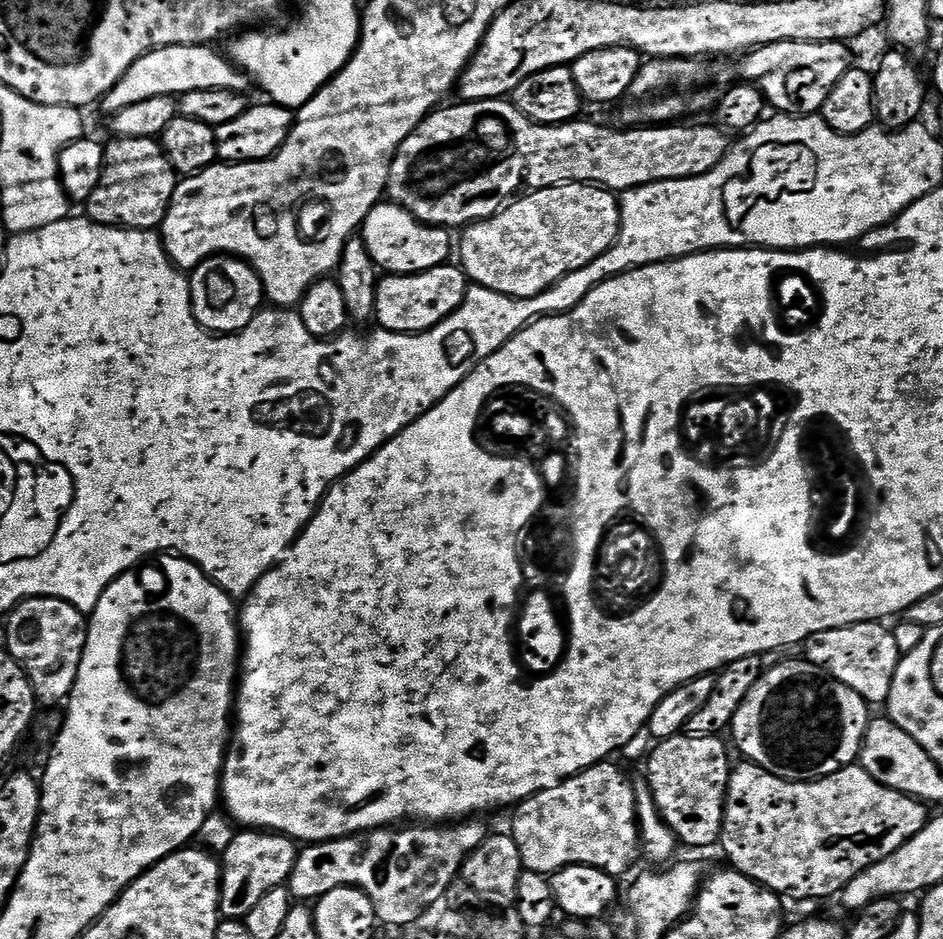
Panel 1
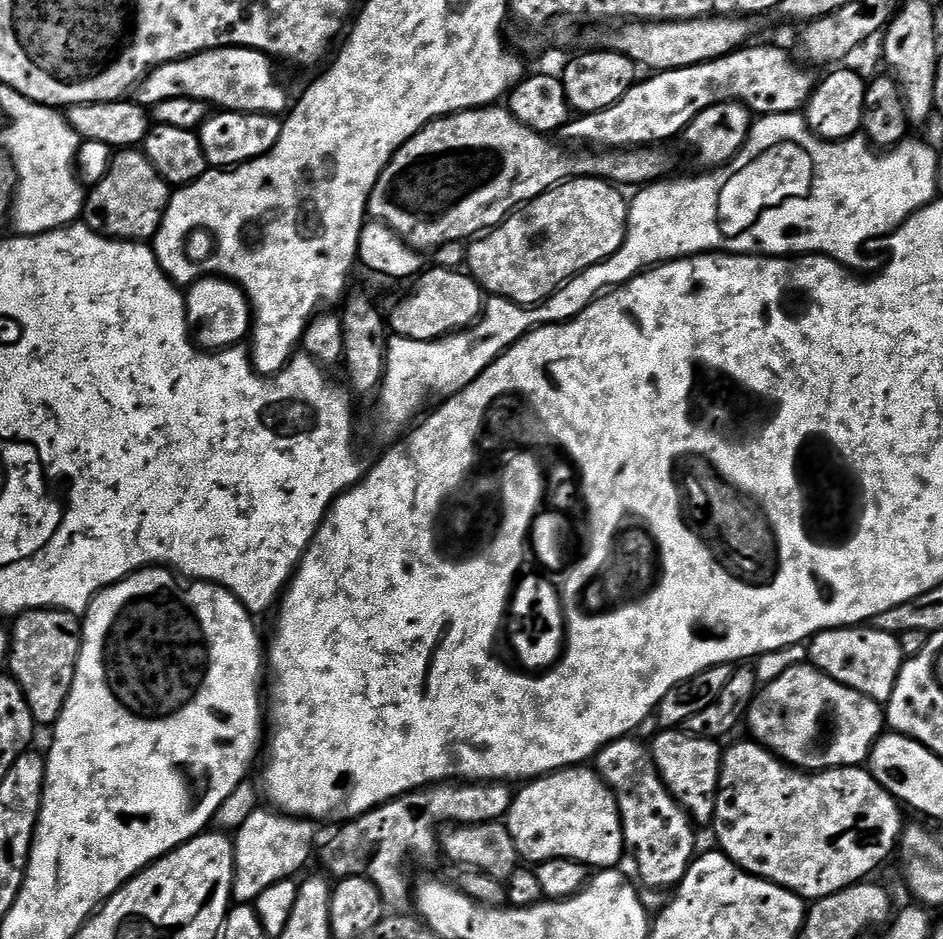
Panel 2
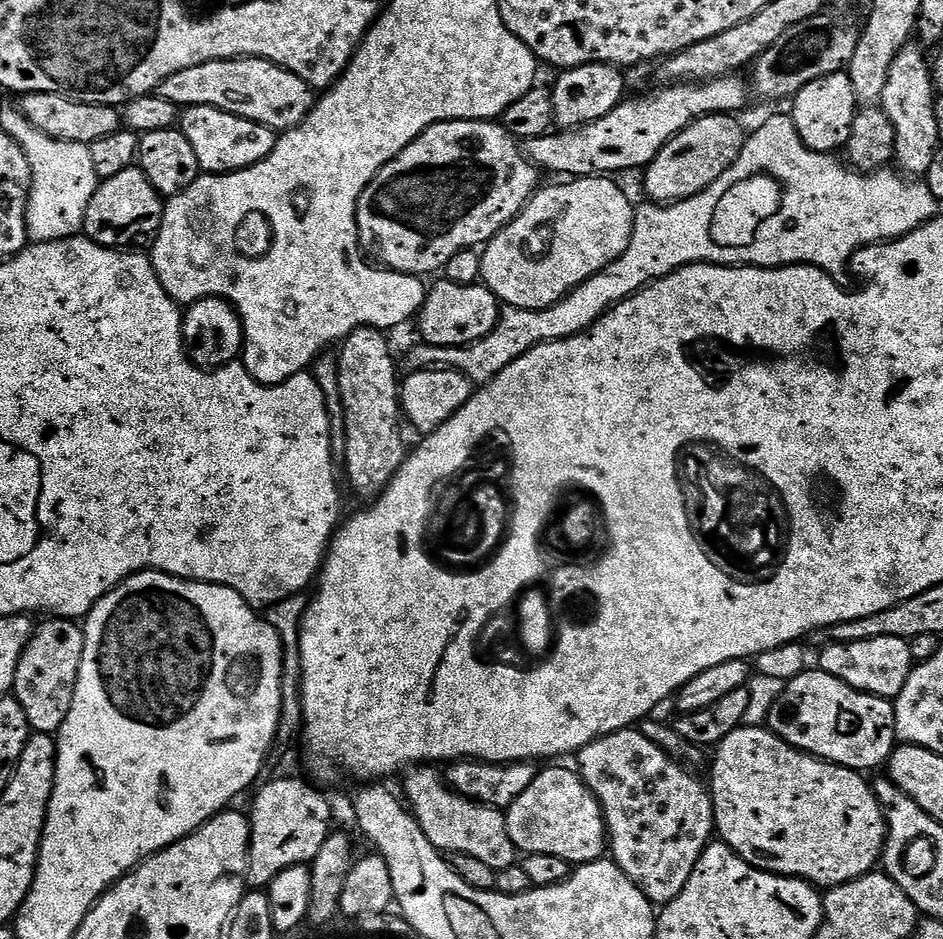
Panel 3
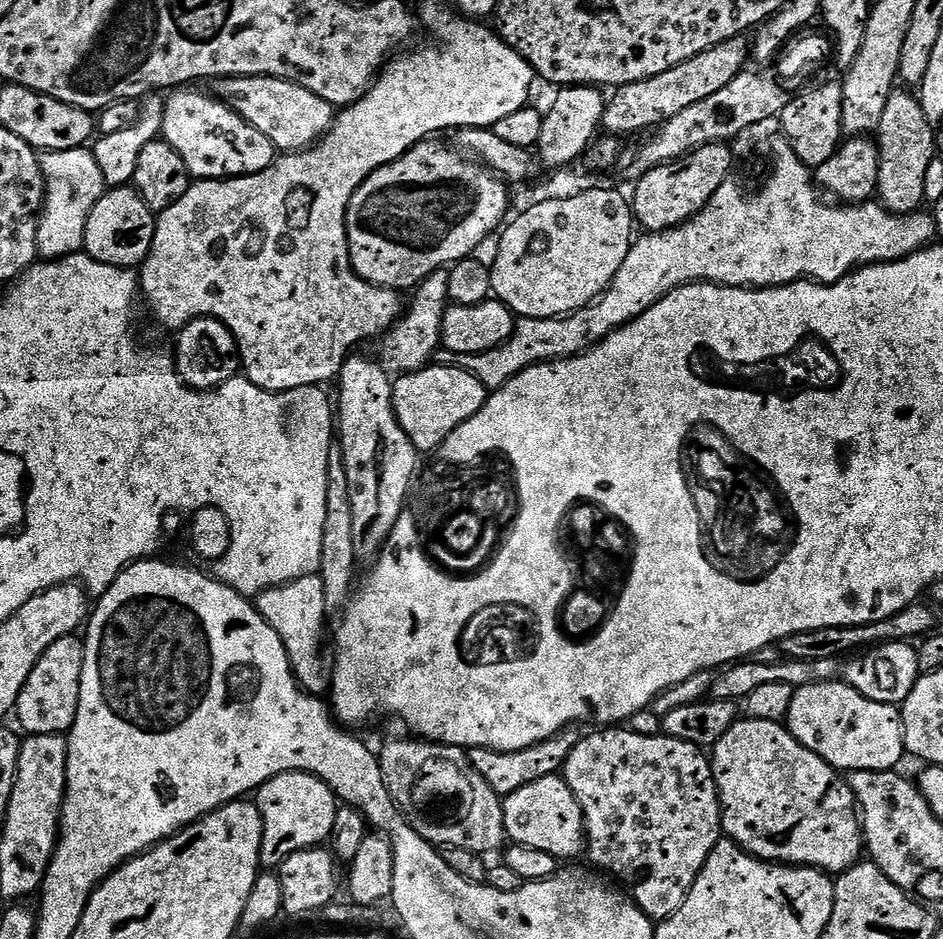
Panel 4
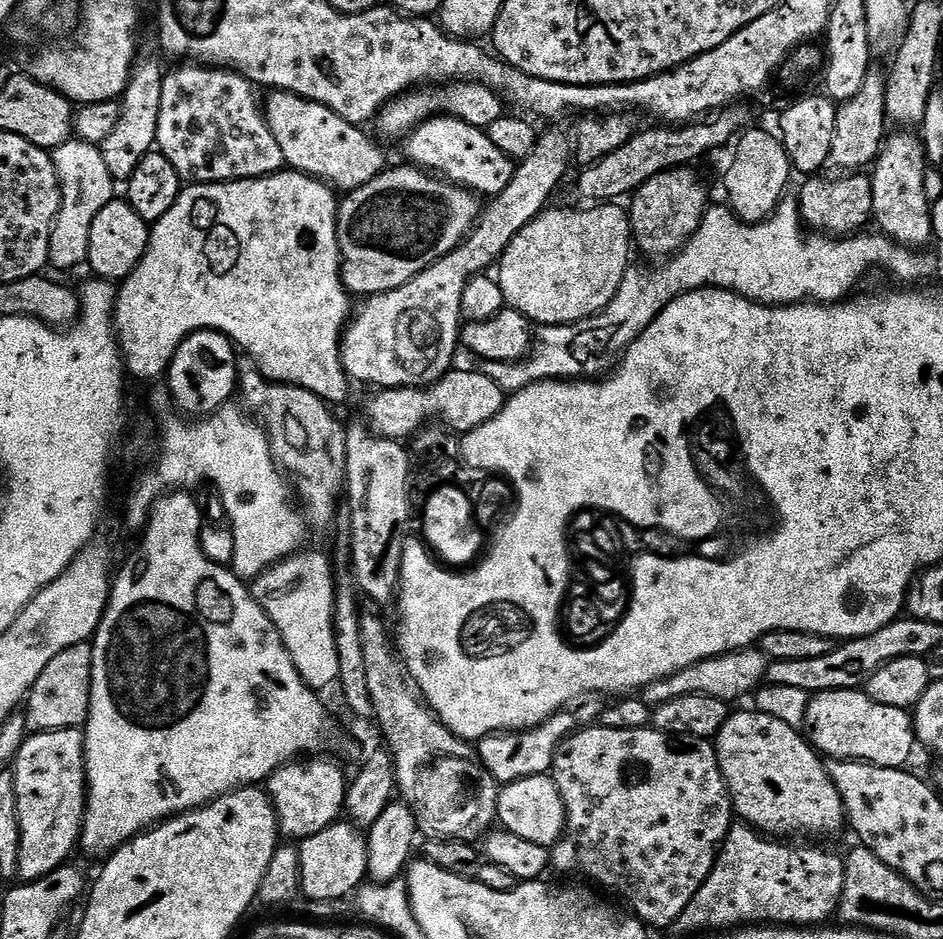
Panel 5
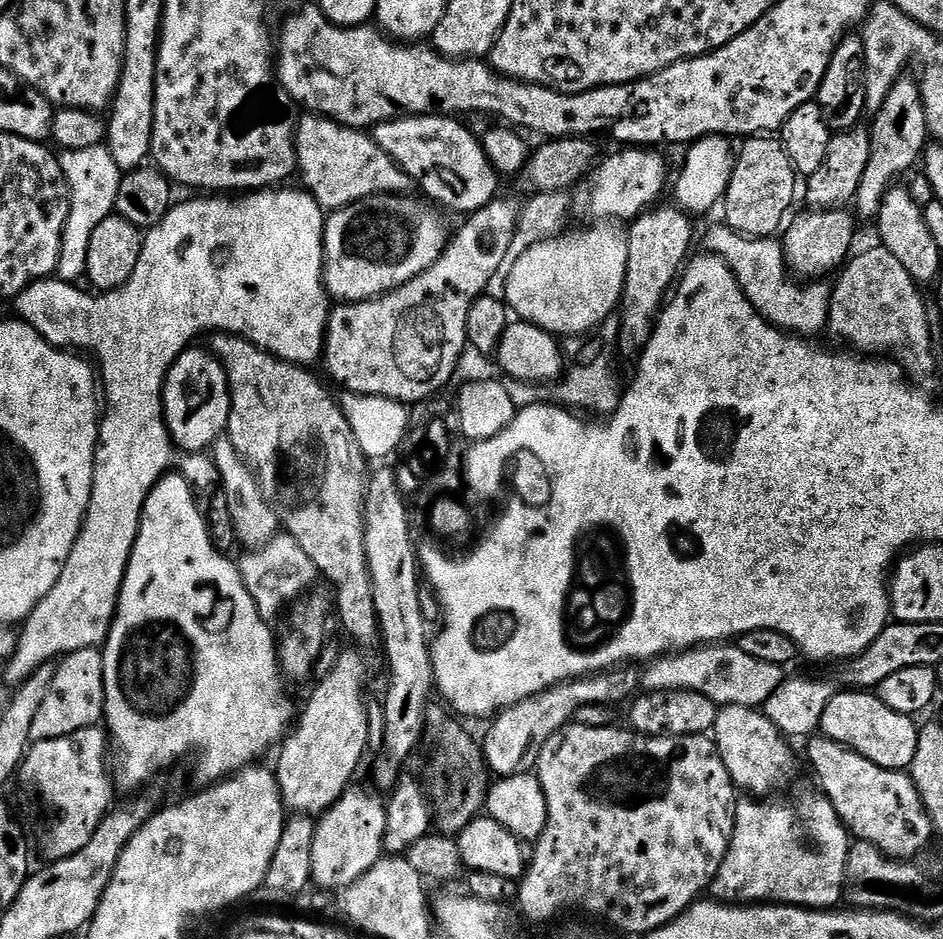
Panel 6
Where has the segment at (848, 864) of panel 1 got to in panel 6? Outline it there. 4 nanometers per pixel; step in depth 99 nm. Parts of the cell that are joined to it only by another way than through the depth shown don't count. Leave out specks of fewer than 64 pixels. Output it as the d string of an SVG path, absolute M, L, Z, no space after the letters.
M725 704L717 711L711 735L733 784L741 793L768 798L775 793L772 792L775 788L793 783L791 780L796 772L796 756L791 746L783 740L781 728L765 716L763 711Z

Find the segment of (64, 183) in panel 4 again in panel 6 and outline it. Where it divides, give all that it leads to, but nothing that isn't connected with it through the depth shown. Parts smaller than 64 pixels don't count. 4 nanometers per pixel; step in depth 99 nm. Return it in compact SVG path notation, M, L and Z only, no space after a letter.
M104 144L90 146L86 150L64 150L58 156L64 177L68 183L70 194L70 218L66 222L66 230L62 234L62 246L55 275L59 279L76 282L87 273L86 254L90 254L90 237L98 222L102 222L116 210L118 186L122 173L118 162L110 154Z

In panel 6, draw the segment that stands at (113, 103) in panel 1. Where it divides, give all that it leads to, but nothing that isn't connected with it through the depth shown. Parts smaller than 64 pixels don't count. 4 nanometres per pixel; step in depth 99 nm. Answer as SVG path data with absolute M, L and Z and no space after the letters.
M304 114L296 125L296 162L299 175L304 175L307 191L321 208L335 210L377 194L408 194L414 185L406 174L376 145L367 131L346 128L327 116Z

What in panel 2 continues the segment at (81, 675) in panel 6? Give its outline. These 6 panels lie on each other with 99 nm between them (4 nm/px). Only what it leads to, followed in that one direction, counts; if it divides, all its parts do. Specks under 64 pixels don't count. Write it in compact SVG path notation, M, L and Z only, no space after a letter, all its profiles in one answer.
M41 610L22 612L13 624L16 625L10 628L10 651L6 661L7 667L12 667L10 675L18 682L37 725L55 725L74 682L80 657L81 621L71 612Z

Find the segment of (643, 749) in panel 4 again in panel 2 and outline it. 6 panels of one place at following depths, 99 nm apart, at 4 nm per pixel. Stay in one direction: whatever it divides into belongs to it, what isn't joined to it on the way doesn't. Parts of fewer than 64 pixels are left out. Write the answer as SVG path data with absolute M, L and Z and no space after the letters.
M624 736L607 744L594 757L595 771L616 795L622 818L624 847L627 855L636 863L636 872L652 890L672 890L680 883L686 870L697 855L697 825L687 809L669 792L659 774L649 745Z

